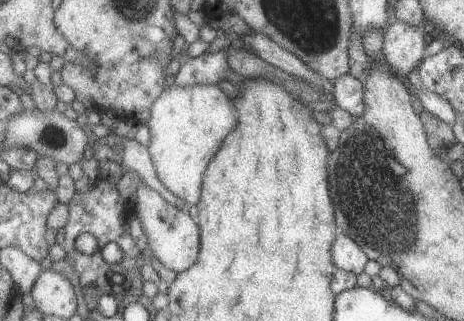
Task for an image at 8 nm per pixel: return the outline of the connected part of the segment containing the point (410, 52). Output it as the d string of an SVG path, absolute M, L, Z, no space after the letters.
M397 19L388 24L383 35L381 56L394 76L405 80L426 56L427 31L423 26L416 28Z

